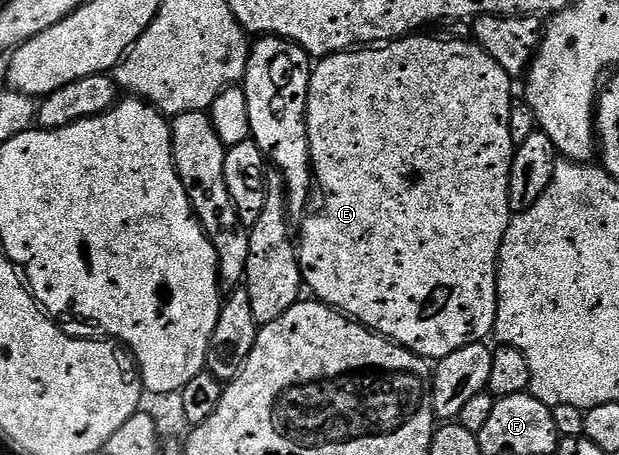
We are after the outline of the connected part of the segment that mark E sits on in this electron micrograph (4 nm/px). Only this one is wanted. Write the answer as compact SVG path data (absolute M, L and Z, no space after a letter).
M435 35L430 41L402 41L402 45L394 45L394 49L386 49L386 53L354 53L354 57L329 57L321 58L313 66L310 74L310 86L308 87L308 103L306 104L306 126L308 127L308 143L310 144L310 163L312 172L316 178L317 188L322 188L322 213L315 217L310 217L302 225L302 241L297 242L298 262L302 268L302 280L305 288L310 289L317 300L348 317L359 321L361 325L366 325L372 332L380 334L381 337L388 337L396 344L402 345L405 349L410 349L416 355L427 359L441 359L452 355L452 351L460 351L469 345L477 345L487 340L494 331L494 324L498 318L498 256L504 235L510 226L512 210L510 208L510 168L516 148L516 136L510 130L510 100L514 93L510 90L512 78L509 73L488 55L481 45L470 41L442 41L442 37Z

